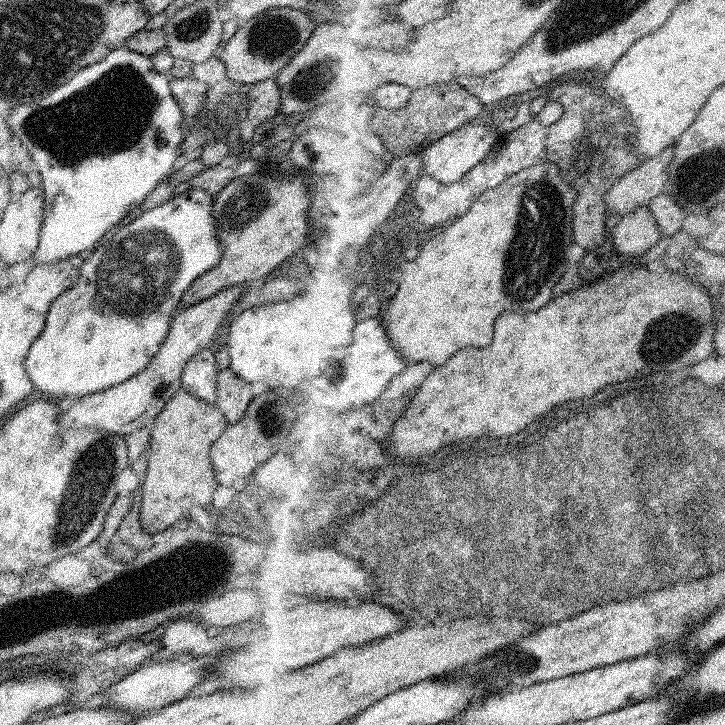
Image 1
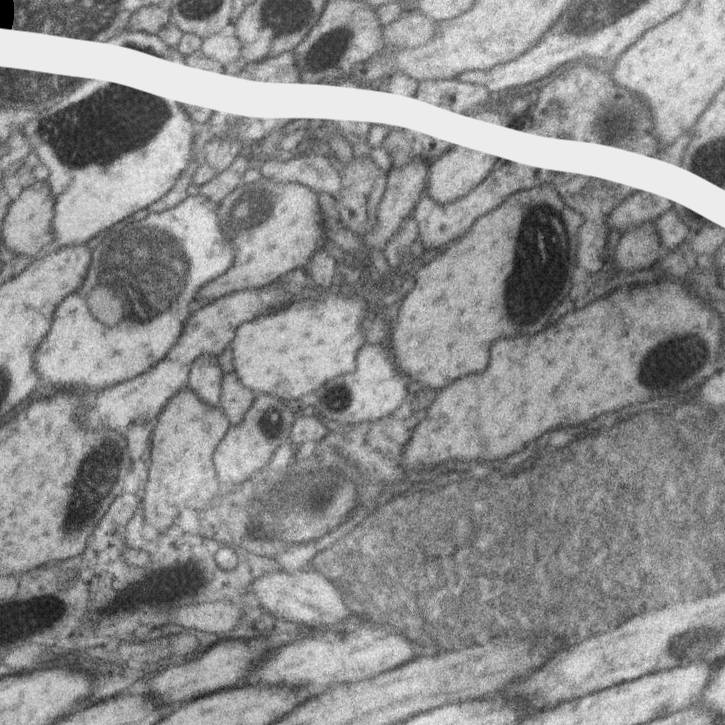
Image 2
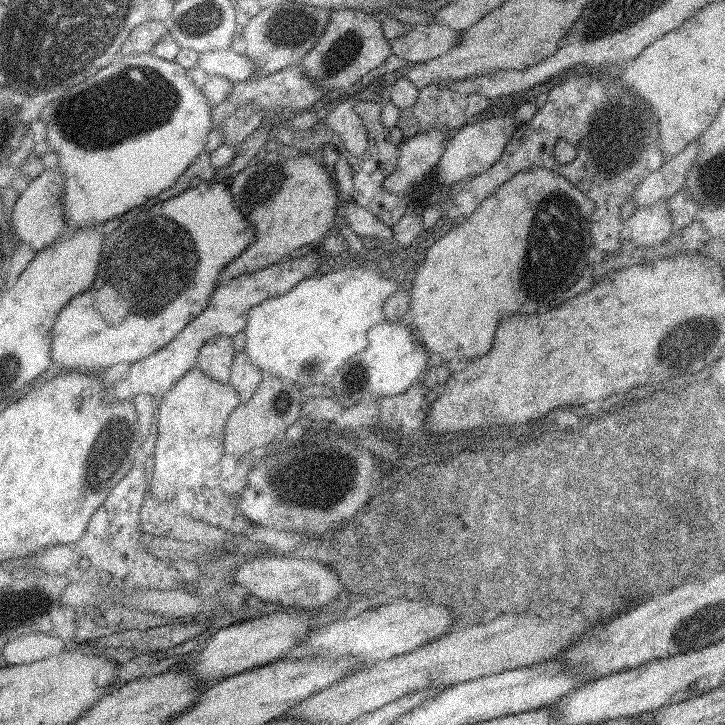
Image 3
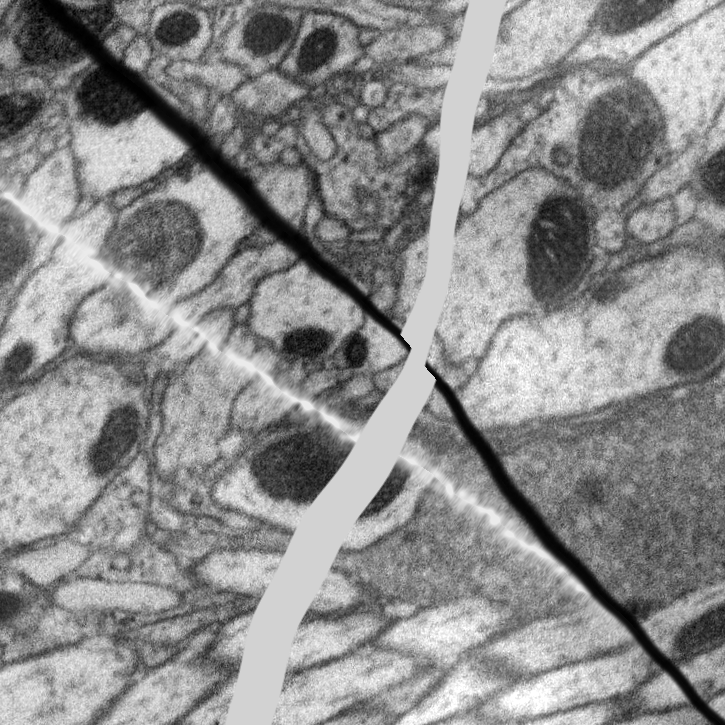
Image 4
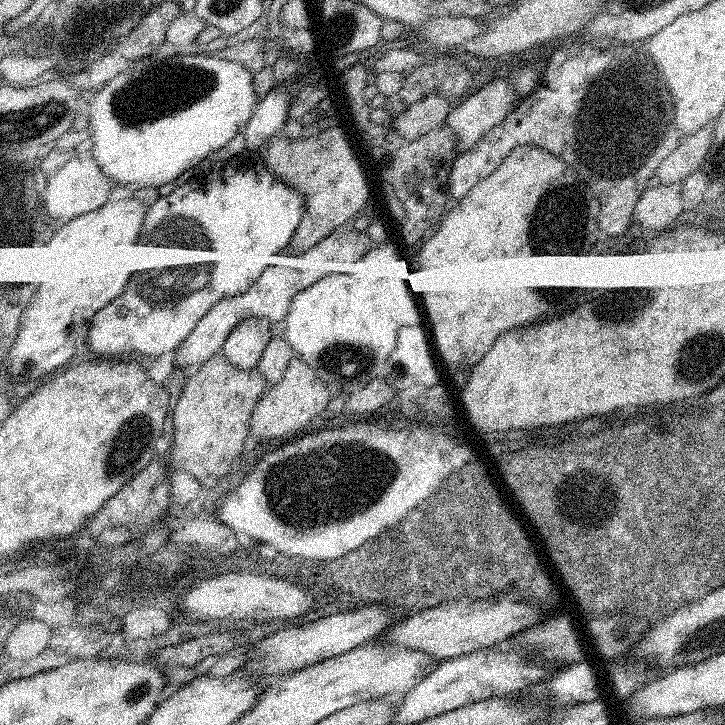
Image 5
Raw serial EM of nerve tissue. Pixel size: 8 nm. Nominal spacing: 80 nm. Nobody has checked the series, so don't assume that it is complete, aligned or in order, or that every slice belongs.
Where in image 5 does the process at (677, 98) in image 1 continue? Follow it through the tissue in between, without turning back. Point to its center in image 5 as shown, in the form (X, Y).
(702, 55)

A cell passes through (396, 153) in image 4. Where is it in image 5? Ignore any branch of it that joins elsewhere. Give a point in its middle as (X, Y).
(424, 116)

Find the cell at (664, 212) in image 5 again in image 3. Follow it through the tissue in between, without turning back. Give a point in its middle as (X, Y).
(650, 226)

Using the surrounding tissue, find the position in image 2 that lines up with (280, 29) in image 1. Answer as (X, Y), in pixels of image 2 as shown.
(285, 6)

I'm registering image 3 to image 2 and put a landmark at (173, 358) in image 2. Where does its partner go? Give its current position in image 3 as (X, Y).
(176, 346)

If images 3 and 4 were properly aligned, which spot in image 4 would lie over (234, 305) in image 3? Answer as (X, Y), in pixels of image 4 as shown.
(232, 281)

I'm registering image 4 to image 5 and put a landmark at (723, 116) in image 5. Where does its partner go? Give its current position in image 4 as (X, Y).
(723, 129)

